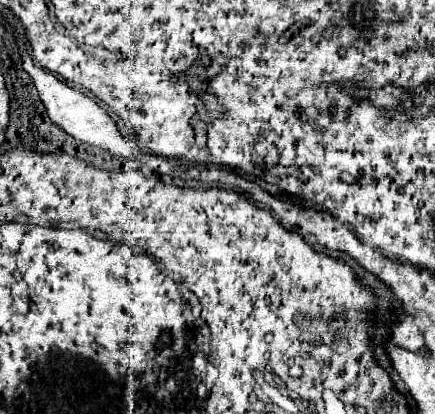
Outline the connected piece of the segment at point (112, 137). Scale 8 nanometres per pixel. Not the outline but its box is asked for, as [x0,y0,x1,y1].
[18,42,136,158]

